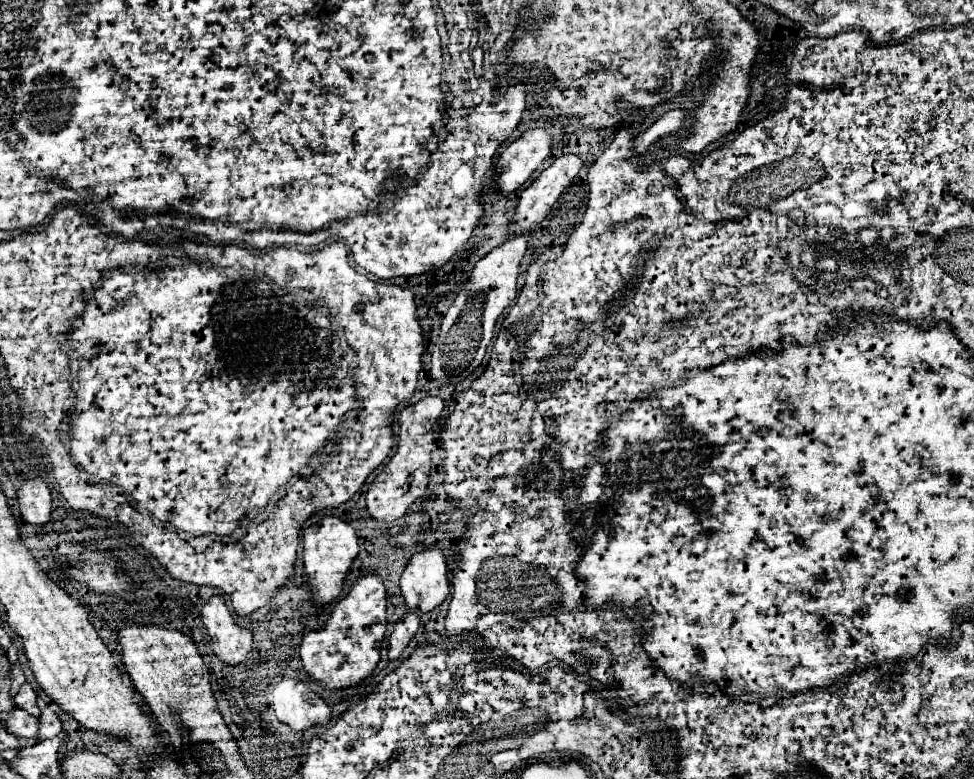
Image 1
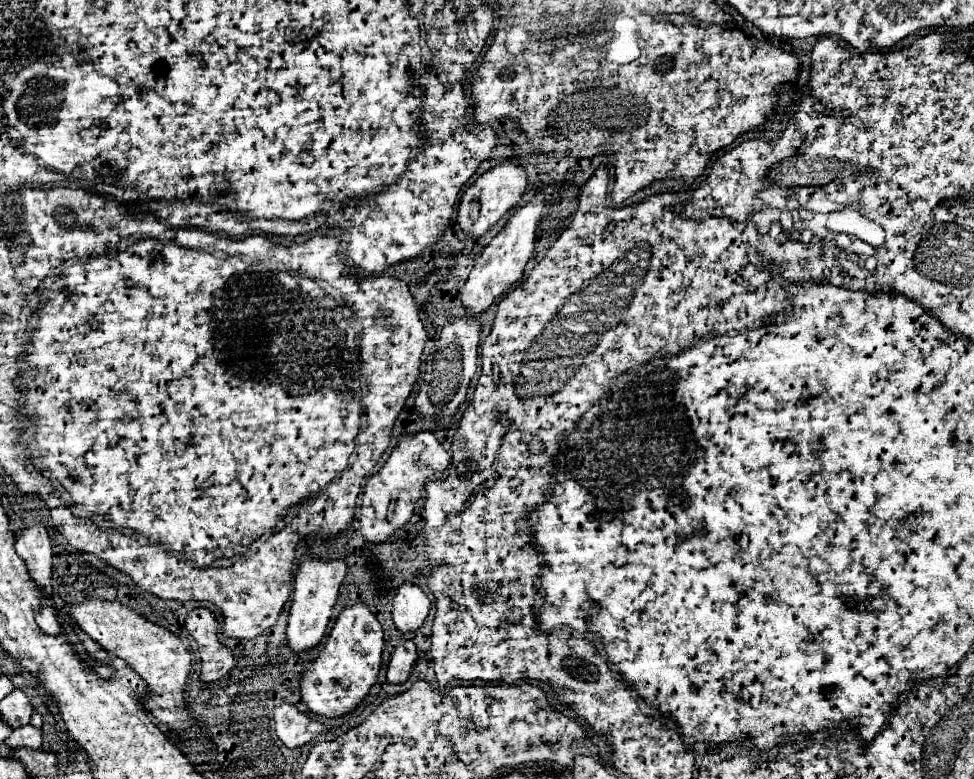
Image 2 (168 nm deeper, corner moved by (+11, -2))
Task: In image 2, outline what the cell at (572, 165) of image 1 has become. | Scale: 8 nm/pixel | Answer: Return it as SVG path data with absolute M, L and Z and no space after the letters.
M536 194L526 206L518 208L510 216L506 228L478 256L474 270L470 272L470 278L466 280L466 284L460 292L460 300L462 300L464 308L468 310L468 314L482 314L484 310L488 310L494 304L494 300L500 294L504 294L512 284L516 284L522 278L526 262L532 258L532 252L534 252L534 240L536 240L534 232L536 232L536 224L542 214L542 208L544 208L544 196Z

